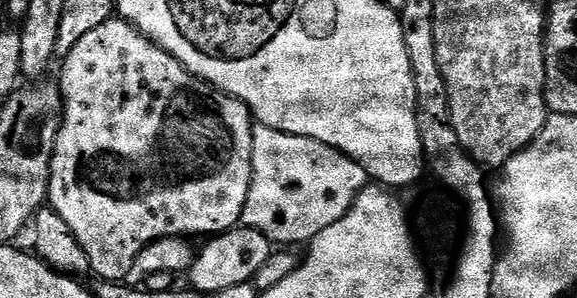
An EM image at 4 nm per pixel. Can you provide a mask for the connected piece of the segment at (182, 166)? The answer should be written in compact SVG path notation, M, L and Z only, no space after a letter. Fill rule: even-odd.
M112 16L100 28L92 28L85 36L80 36L72 48L61 59L62 78L60 85L64 99L62 111L62 127L56 136L56 148L50 165L49 209L64 216L68 228L72 228L72 236L80 240L80 248L88 252L91 271L103 282L122 282L133 261L140 256L146 246L152 245L162 238L189 236L188 234L206 234L217 236L233 230L242 221L244 204L248 200L248 192L252 184L252 148L254 147L254 128L250 109L238 98L226 94L223 90L215 90L207 82L197 78L191 70L185 70L164 48L160 48L146 35L139 32L125 18Z

